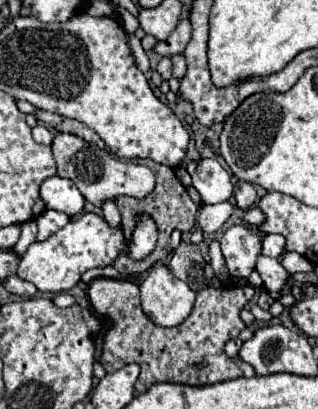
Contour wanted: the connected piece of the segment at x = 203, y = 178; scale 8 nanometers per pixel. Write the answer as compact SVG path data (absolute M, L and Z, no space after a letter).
M201 159L193 175L193 187L199 191L205 205L227 201L233 195L229 173L215 159Z

